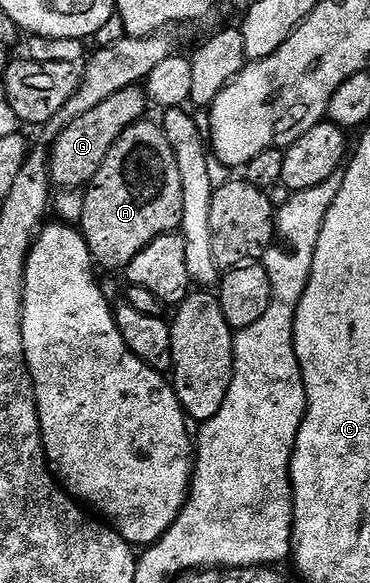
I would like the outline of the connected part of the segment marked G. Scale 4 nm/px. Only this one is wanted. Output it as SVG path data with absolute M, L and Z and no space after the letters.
M133 85L124 91L116 91L116 95L108 95L100 103L100 107L92 107L92 111L80 115L68 127L64 127L53 138L54 146L49 146L50 180L59 190L81 190L94 180L96 171L108 159L108 151L137 121L147 116L148 98L145 88Z

